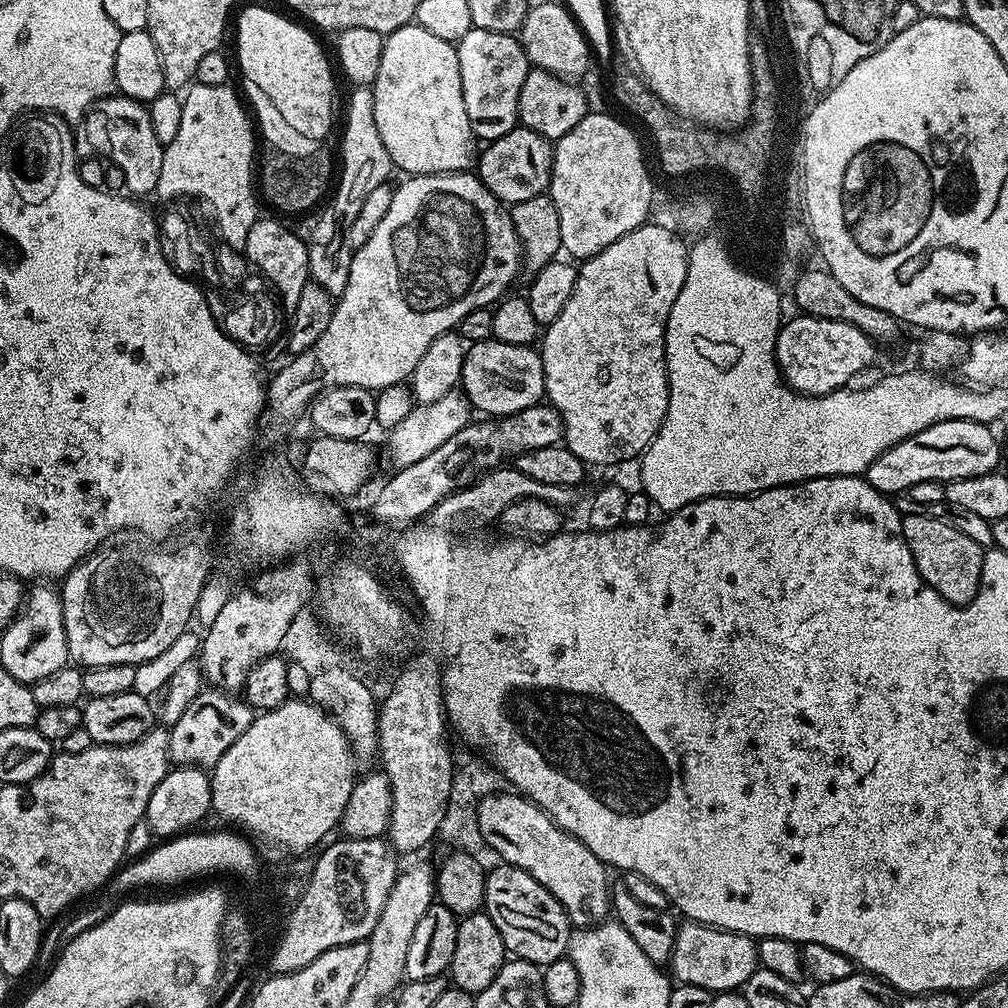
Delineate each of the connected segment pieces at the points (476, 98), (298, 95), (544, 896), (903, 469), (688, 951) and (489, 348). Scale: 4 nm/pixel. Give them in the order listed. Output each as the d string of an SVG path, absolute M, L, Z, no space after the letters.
M474 27L455 46L458 74L462 74L462 102L466 102L473 137L480 142L502 138L502 134L517 127L520 118L518 94L522 94L522 82L526 82L530 67L523 46L513 34L494 34L494 30Z
M244 8L236 20L236 56L244 79L243 95L246 100L248 95L247 103L250 108L252 103L255 123L275 151L310 156L319 153L320 143L332 128L332 68L323 46L303 28L305 25L287 20L285 13L280 12L272 8Z
M497 863L497 868L487 873L484 878L483 911L498 926L498 934L502 934L505 949L515 959L529 960L531 964L543 966L561 959L568 950L570 925L566 910L530 874L512 864Z
M969 420L938 422L878 454L878 458L874 458L868 467L867 482L874 486L874 490L885 494L904 494L908 488L920 482L991 476L1000 464L1000 444L992 431L989 425Z
M685 921L677 927L675 946L668 963L675 981L702 986L713 994L735 991L759 968L757 941L740 932L712 928L696 921Z
M490 339L471 345L464 354L461 381L462 391L473 409L492 418L526 410L545 399L542 358L535 347L527 344L514 346L501 340Z

